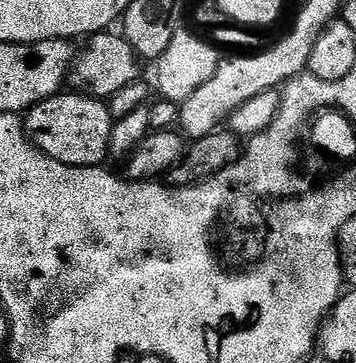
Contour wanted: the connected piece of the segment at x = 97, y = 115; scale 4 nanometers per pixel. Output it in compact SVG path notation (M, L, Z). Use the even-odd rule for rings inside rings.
M59 94L40 101L24 116L28 139L48 158L77 168L97 168L105 165L110 156L110 135L114 117L103 101L81 94Z

